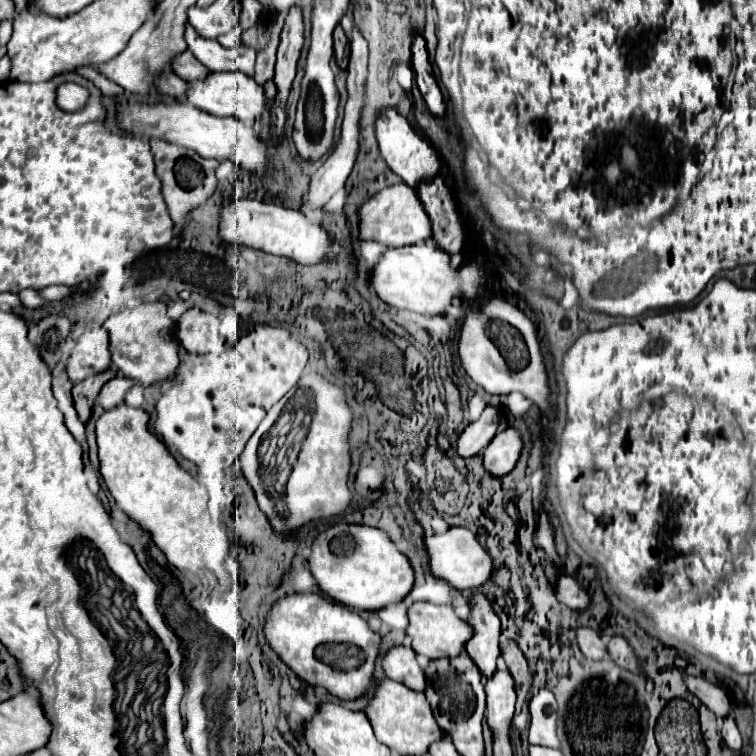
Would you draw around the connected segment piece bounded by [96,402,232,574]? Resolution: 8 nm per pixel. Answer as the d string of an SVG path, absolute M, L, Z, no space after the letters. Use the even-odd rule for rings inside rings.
M126 402L106 410L96 420L96 440L100 472L118 506L134 518L160 546L172 566L178 570L210 570L216 574L220 556L226 556L232 538L212 520L208 494L186 474L168 448L148 430L150 414L132 408Z

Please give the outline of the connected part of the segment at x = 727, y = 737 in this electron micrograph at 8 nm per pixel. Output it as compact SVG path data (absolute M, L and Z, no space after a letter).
M732 716L724 718L724 722L722 722L722 738L724 738L726 746L732 752L740 752L740 748L742 748L742 736L740 736L740 732L738 732L736 722L734 722Z

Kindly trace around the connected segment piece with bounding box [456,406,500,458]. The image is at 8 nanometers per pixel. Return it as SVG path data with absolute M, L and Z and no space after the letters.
M488 406L482 412L482 416L476 422L472 422L470 426L466 426L466 430L458 436L456 454L460 458L478 456L494 438L496 430L498 430L498 420L500 420L500 412L492 406Z

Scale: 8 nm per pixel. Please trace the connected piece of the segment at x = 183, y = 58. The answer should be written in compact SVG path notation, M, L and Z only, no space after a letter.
M184 50L182 54L178 54L174 60L172 60L172 70L174 74L178 74L180 78L184 80L192 80L192 78L204 78L208 74L208 70L192 56L190 50Z

